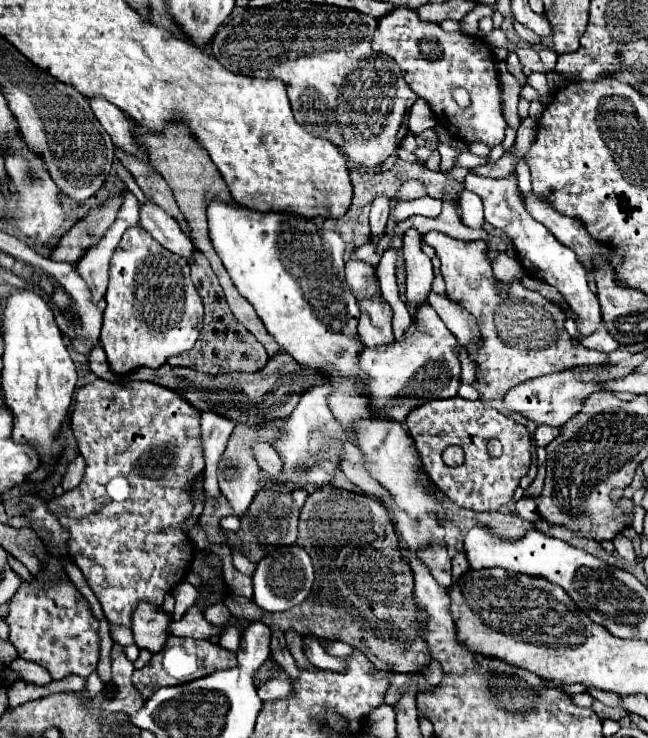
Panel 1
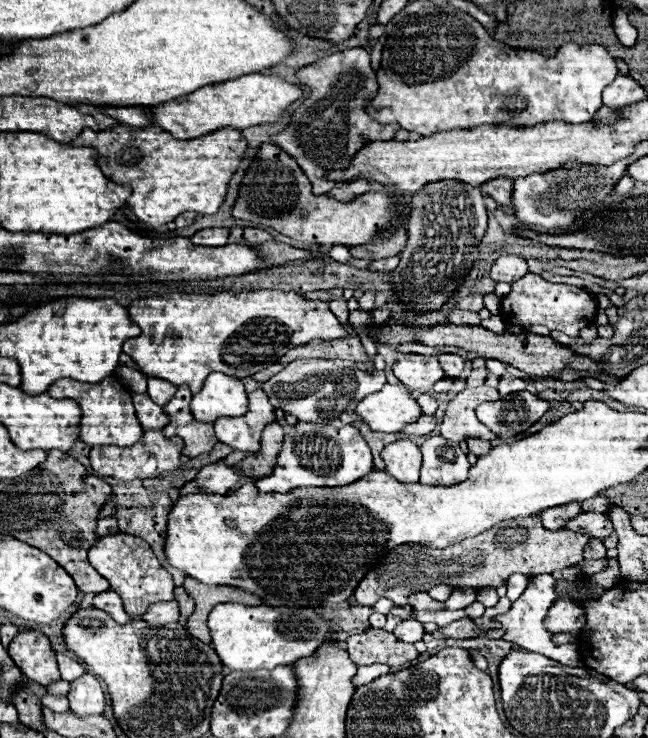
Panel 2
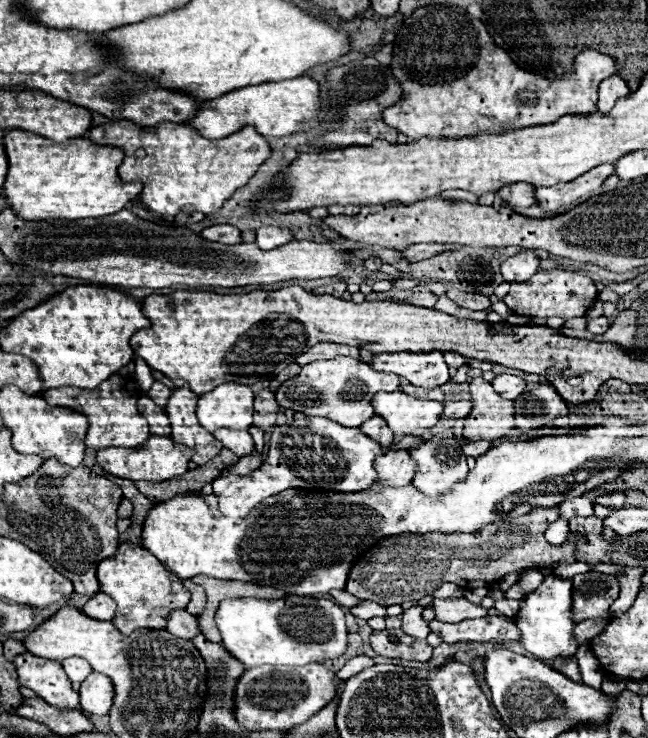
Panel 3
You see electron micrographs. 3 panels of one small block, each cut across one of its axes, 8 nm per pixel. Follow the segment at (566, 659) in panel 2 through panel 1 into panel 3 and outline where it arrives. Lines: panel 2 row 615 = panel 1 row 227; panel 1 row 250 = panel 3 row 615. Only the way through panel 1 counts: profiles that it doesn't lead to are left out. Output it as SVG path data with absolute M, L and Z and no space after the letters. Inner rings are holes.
M546 576L544 582L526 598L520 600L520 610L516 614L516 626L520 628L520 644L536 654L544 662L552 662L556 656L570 656L576 654L578 642L574 638L574 626L572 620L572 582L558 578L558 576Z

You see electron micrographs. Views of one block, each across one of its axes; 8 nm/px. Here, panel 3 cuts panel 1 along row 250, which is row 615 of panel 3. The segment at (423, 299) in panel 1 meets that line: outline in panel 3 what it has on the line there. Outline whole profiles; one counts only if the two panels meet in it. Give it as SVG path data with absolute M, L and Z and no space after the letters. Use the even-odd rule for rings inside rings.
M412 606L408 610L404 610L402 614L402 630L418 640L424 640L430 634L430 626L428 622L422 618L424 606Z

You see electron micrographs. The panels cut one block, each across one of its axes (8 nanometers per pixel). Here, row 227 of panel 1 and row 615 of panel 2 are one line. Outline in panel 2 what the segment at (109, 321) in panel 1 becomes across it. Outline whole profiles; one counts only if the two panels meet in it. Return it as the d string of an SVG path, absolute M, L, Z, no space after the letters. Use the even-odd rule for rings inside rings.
M118 532L112 536L98 538L96 544L88 550L88 560L96 568L96 572L110 582L110 590L120 594L126 612L132 614L134 618L140 618L144 610L150 606L150 602L174 600L172 576L168 574L166 568L162 568L146 540L138 536Z

